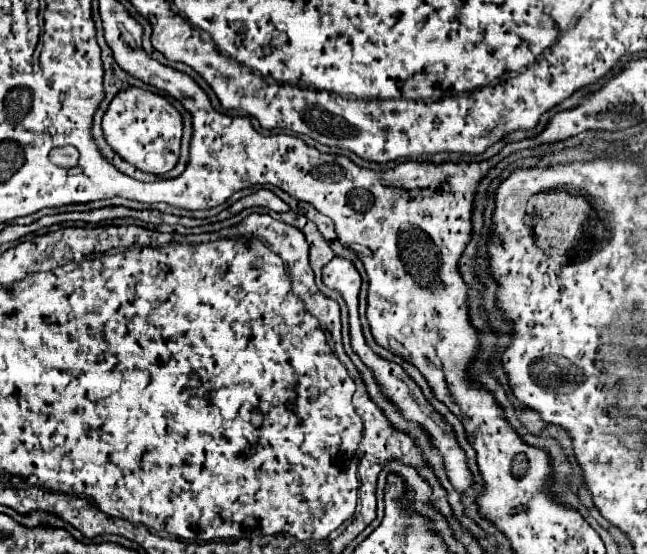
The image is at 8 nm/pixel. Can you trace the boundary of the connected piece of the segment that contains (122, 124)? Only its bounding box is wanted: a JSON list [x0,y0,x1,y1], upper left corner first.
[103,86,183,174]

